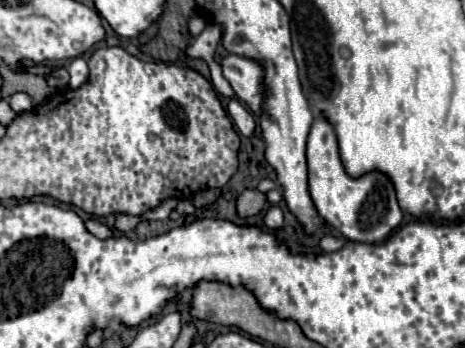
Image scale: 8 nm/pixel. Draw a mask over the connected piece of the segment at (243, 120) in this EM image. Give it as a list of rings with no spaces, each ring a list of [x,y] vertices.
[[[233,97],[233,99],[229,101],[227,113],[229,113],[229,117],[233,119],[233,123],[237,125],[237,129],[239,129],[241,135],[245,135],[245,137],[251,137],[251,135],[253,135],[255,119],[253,119],[253,115],[239,103],[237,97]]]

